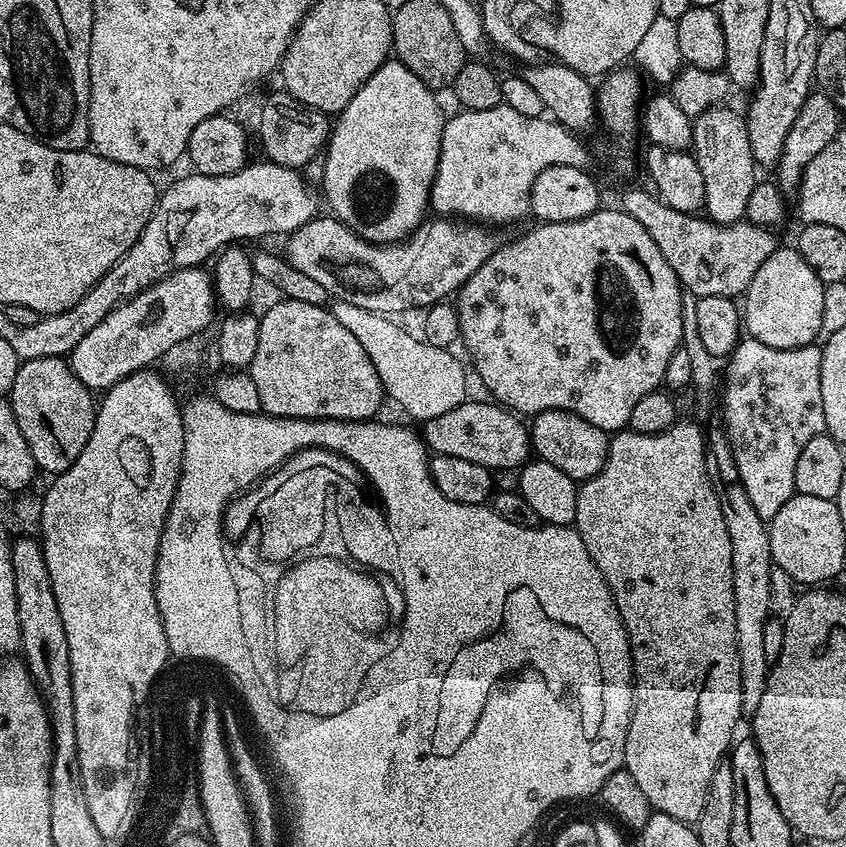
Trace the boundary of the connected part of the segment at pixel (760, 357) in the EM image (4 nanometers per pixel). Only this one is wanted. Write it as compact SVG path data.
M751 338L741 339L736 345L731 356L727 359L728 369L722 372L722 396L724 392L724 421L722 427L724 433L728 435L730 442L730 450L734 454L734 462L738 466L738 478L742 478L742 486L746 488L746 495L750 498L751 505L754 510L758 510L758 518L762 518L766 522L770 522L774 518L774 514L778 514L778 510L782 510L782 506L786 506L786 502L796 492L794 486L794 466L798 466L798 454L802 454L802 449L806 446L806 442L810 442L810 438L825 435L824 427L824 411L822 410L822 354L823 347L819 343L813 342L802 346L801 348L791 348L790 350L782 350L774 346L766 346L766 342L758 342Z

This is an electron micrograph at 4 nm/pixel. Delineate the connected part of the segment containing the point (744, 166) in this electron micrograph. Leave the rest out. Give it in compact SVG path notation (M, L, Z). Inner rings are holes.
M728 106L707 108L692 121L691 153L702 170L706 185L703 211L713 224L739 224L745 219L746 202L758 182L758 165L750 150L750 134L746 134L743 115Z

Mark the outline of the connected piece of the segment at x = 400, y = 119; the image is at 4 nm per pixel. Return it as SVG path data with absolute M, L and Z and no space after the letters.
M389 58L385 60L382 66L378 66L378 70L374 70L374 74L370 74L370 78L366 78L366 82L358 90L358 94L354 94L354 98L350 98L350 102L338 113L334 123L330 128L330 135L326 145L326 153L323 157L324 161L324 179L322 181L322 196L330 207L331 215L341 220L346 226L354 229L362 238L366 238L371 244L398 244L401 240L408 239L421 224L425 223L426 215L430 208L430 197L432 195L432 183L436 177L438 170L438 158L440 157L440 147L442 146L442 130L446 119L445 113L440 113L440 104L436 101L437 93L426 86L426 82L422 82L422 78L418 78L418 74L414 74L414 70L410 70L401 60Z

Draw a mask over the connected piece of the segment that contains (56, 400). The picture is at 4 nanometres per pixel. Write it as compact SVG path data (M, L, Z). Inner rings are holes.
M65 357L34 358L21 363L10 399L22 438L26 438L26 446L30 446L30 454L34 454L34 462L41 473L59 474L70 470L86 442L90 442L98 407L92 396L93 389L76 377Z

